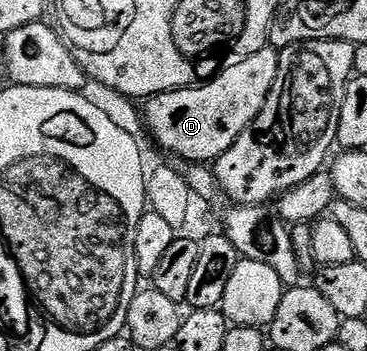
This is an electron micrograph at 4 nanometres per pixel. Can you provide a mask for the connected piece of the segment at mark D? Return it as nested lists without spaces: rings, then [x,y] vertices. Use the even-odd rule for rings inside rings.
[[[266,44],[263,49],[255,56],[247,56],[247,60],[243,60],[243,64],[235,64],[235,68],[227,68],[223,73],[218,74],[217,77],[211,79],[210,82],[203,82],[200,86],[189,86],[185,90],[172,90],[166,94],[156,94],[154,98],[148,99],[144,103],[145,106],[145,122],[149,125],[149,130],[153,133],[153,138],[165,150],[170,150],[177,158],[185,158],[186,163],[189,164],[213,164],[216,163],[219,156],[223,156],[223,152],[227,152],[227,148],[231,148],[231,144],[235,144],[235,140],[239,135],[246,130],[252,122],[257,119],[259,112],[263,108],[263,104],[267,100],[267,96],[271,92],[271,88],[275,84],[275,76],[279,72],[280,53],[274,47]]]

